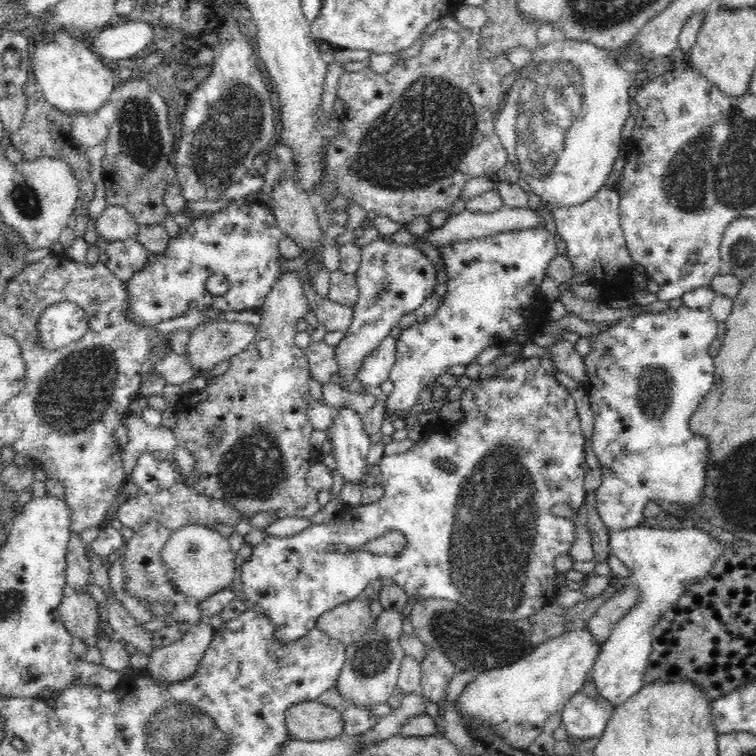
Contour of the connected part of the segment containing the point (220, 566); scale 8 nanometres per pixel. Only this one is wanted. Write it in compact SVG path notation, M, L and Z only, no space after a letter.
M200 524L181 526L164 543L160 556L173 572L174 588L186 598L195 598L198 604L219 590L230 587L234 580L235 553L230 550L228 539L216 528Z

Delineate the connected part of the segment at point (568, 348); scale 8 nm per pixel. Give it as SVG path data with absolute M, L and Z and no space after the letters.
M562 340L547 347L555 368L566 372L570 378L581 383L588 390L589 378L586 372L585 360L574 349L574 343Z

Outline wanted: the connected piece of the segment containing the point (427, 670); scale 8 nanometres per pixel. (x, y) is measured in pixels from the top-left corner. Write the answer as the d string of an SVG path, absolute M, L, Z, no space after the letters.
M425 645L428 656L420 662L422 676L420 681L420 694L426 700L443 706L446 700L446 690L450 679L456 672L455 665L440 651Z

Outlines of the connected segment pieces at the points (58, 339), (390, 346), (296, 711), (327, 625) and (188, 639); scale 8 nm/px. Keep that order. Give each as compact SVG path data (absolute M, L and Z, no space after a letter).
M74 302L47 306L36 320L35 335L46 350L78 342L88 332L88 315Z
M386 336L376 350L372 350L364 362L358 368L356 379L360 380L362 385L380 386L382 382L386 382L389 374L396 362L397 342L396 339Z
M319 700L300 702L285 712L290 738L304 741L323 741L344 733L341 711L325 706Z
M361 595L321 614L316 628L348 646L358 644L370 635L371 622L372 610L369 599Z
M200 621L178 640L164 648L156 648L150 654L150 662L145 670L152 679L163 684L194 677L200 662L211 647L215 628L209 622Z

